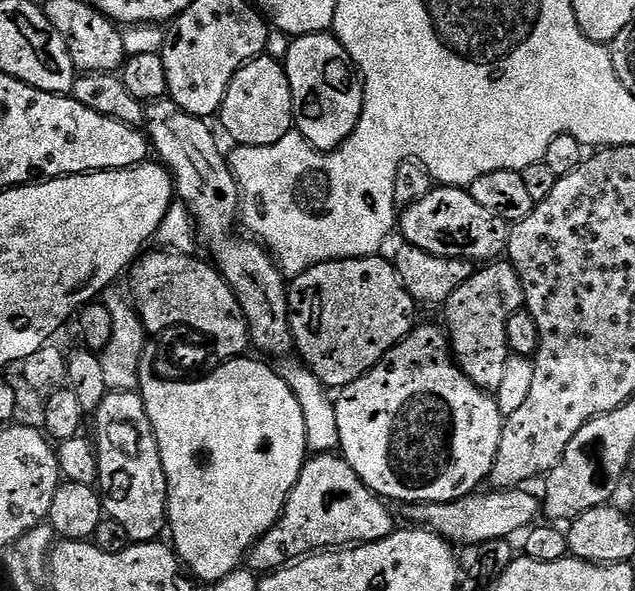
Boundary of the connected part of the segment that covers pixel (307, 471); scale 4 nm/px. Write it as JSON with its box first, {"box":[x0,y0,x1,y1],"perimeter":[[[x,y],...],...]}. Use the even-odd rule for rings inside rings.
{"box":[249,453,397,572],"perimeter":[[[338,453],[308,457],[289,492],[283,514],[251,547],[249,566],[274,572],[309,554],[385,540],[397,529],[392,507],[374,494]]]}

